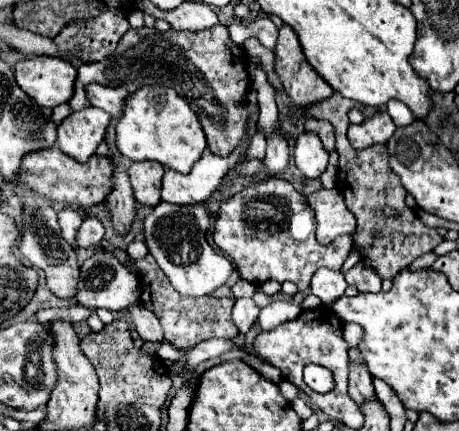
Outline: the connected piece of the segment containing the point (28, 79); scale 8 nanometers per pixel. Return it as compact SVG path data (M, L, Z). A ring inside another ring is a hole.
M52 56L24 58L16 64L18 86L40 106L56 108L72 98L76 66Z

